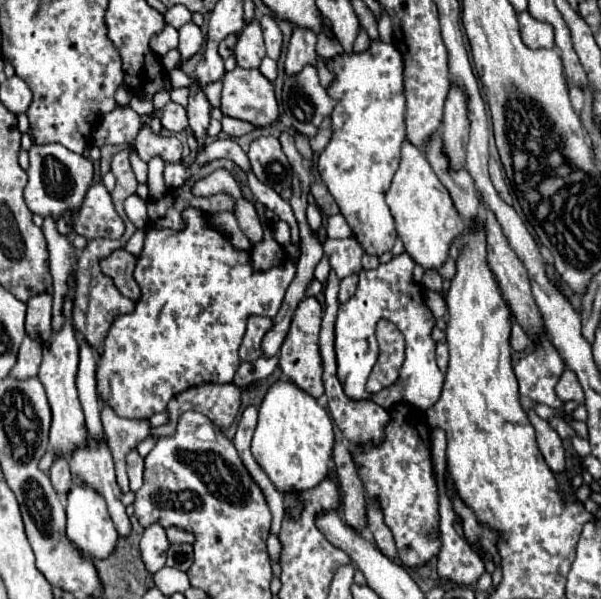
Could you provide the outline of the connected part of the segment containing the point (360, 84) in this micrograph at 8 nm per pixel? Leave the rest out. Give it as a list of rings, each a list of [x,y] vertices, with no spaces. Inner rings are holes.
[[[373,39],[361,53],[341,53],[327,61],[335,75],[327,87],[329,97],[339,101],[331,113],[333,136],[319,155],[319,175],[335,197],[343,217],[353,229],[365,253],[383,255],[397,239],[393,215],[385,203],[385,191],[397,171],[401,143],[405,139],[405,91],[403,57],[393,45]]]

